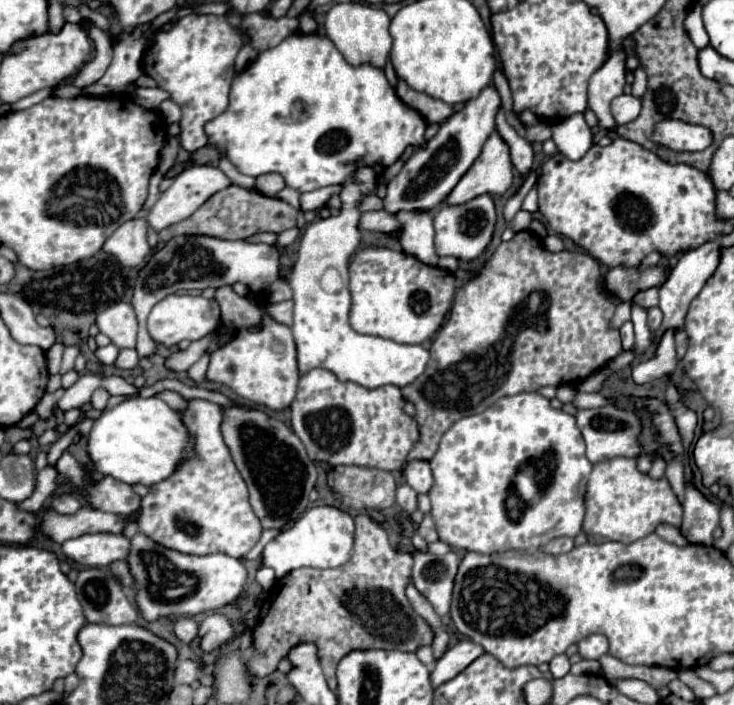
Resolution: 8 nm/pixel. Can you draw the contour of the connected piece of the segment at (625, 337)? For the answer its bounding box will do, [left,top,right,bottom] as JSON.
[620,322,634,350]

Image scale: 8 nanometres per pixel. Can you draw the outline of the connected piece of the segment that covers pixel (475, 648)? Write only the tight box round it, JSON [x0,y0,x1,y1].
[430,638,484,688]

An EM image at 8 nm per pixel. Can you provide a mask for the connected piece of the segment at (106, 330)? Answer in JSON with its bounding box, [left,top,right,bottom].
[96,302,136,348]

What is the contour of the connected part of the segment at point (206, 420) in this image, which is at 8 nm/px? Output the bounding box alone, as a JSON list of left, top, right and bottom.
[138,398,262,558]

